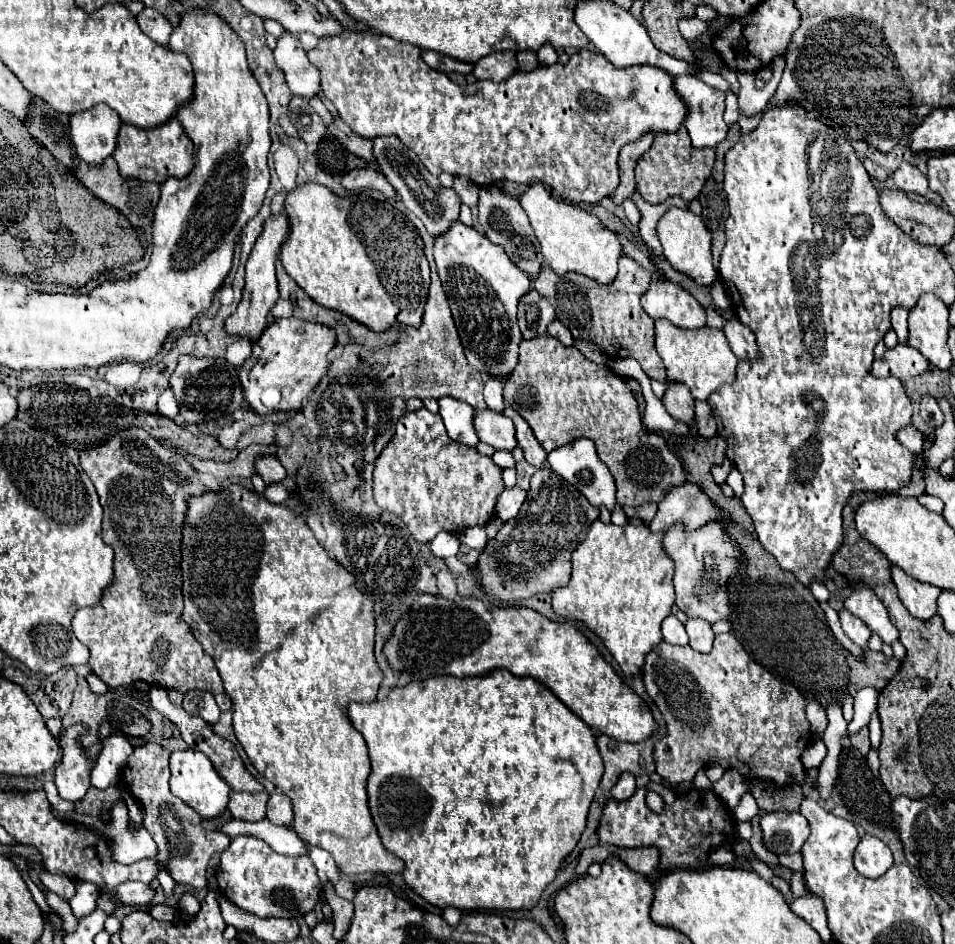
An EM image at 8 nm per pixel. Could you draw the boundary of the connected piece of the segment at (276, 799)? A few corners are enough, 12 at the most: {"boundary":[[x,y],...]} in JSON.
{"boundary":[[270,794],[266,818],[278,826],[292,824],[290,798]]}

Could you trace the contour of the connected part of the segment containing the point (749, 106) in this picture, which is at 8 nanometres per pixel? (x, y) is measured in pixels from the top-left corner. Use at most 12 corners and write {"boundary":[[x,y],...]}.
{"boundary":[[784,56],[770,64],[772,78],[756,89],[754,72],[737,72],[738,104],[746,116],[764,112],[782,80]]}

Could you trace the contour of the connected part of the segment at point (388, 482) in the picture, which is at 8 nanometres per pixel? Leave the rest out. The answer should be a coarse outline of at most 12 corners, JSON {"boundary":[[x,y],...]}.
{"boundary":[[426,408],[396,422],[374,500],[418,542],[484,528],[502,468]]}

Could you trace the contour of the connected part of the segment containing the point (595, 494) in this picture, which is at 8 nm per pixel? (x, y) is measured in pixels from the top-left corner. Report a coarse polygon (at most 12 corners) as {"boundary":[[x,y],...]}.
{"boundary":[[590,438],[552,450],[546,462],[592,506],[616,504],[614,478]]}

